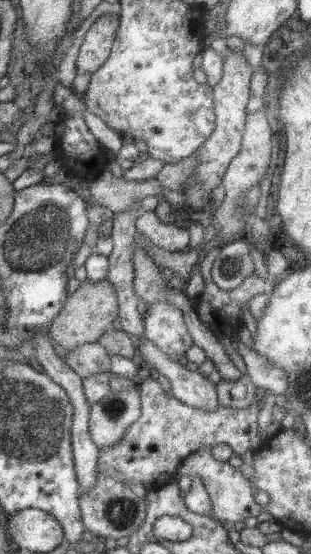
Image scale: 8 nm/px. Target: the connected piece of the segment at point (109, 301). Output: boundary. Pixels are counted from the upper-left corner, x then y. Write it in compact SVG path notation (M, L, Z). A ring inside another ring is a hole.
M86 279L79 284L73 295L66 298L66 306L54 321L51 334L66 350L72 350L86 343L98 343L102 334L116 326L119 305L117 290L110 281L94 283Z

